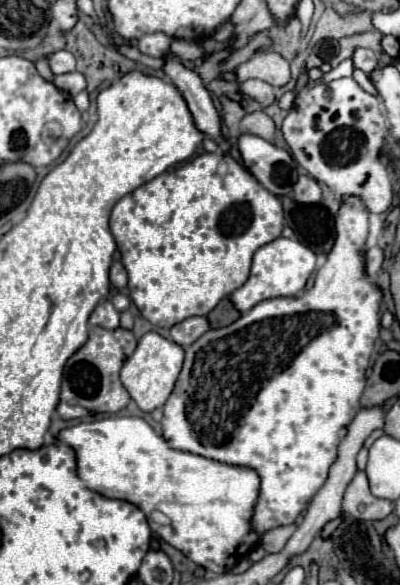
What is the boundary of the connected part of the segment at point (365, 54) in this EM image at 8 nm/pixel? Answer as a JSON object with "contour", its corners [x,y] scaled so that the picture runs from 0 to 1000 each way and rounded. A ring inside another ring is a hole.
{"contour":[[[893,84],[883,91],[888,115],[903,118],[903,121],[913,121],[913,125],[938,121],[948,115],[948,101],[953,101],[953,94],[938,91],[938,87],[928,87],[928,84]]]}

